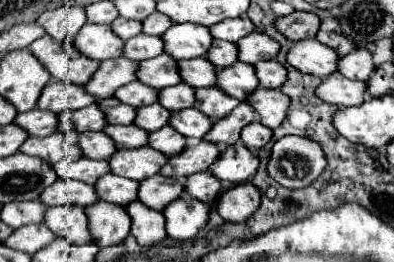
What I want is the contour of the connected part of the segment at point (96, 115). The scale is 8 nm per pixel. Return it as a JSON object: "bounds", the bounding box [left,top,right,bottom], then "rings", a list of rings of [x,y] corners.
{"bounds":[60,104,106,132],"rings":[[[90,104],[86,108],[74,110],[74,112],[64,112],[60,114],[60,130],[66,132],[66,122],[72,122],[76,126],[76,132],[86,132],[86,130],[104,130],[106,128],[106,114],[100,110],[100,104]]]}

